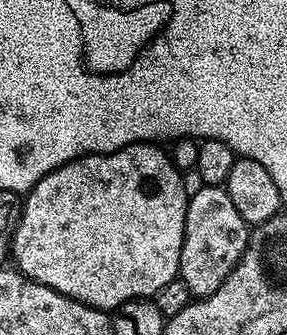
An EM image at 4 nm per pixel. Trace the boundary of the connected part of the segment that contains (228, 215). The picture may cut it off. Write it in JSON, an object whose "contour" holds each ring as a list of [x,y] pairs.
{"contour":[[[202,186],[199,189],[195,196],[193,193],[186,201],[184,242],[178,267],[179,277],[194,298],[211,296],[220,290],[224,278],[228,278],[240,262],[251,233],[244,218],[240,218],[240,210],[232,206],[232,198],[228,198],[225,187]]]}

